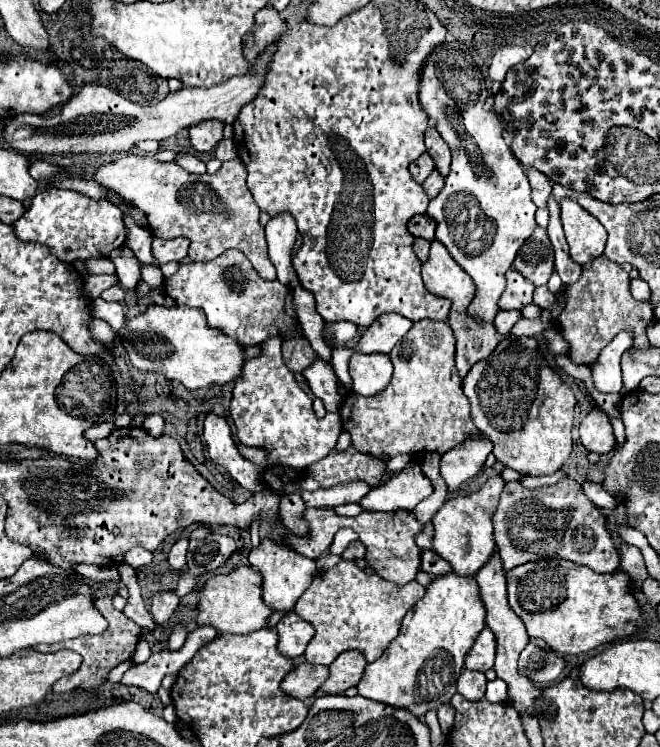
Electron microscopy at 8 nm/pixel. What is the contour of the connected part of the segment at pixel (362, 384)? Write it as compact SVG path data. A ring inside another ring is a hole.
M356 353L350 359L350 377L354 381L354 391L360 395L376 395L386 385L390 385L392 377L392 361L388 355L362 355Z

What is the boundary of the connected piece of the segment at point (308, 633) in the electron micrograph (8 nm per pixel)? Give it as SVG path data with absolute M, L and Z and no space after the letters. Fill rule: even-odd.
M288 613L286 617L282 617L282 621L276 625L278 631L278 651L282 651L282 655L286 657L300 657L308 645L308 641L314 635L314 627L304 621L298 619L296 613Z

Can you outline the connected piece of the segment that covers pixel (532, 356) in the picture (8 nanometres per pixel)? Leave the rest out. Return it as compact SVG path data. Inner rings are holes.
M502 337L492 355L478 361L464 379L474 425L494 443L496 459L522 477L556 473L572 453L572 421L576 397L560 381L532 337ZM534 389L534 393L532 393Z

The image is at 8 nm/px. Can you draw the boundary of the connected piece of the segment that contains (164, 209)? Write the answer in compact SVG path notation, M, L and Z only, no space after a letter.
M130 153L96 167L94 181L122 193L126 201L140 207L146 213L154 237L188 237L192 241L188 249L192 261L210 261L228 249L238 249L248 257L262 279L276 279L276 267L268 257L264 229L258 225L260 207L246 187L246 167L238 157L224 161L214 175L194 175L176 163L158 163L150 155Z

